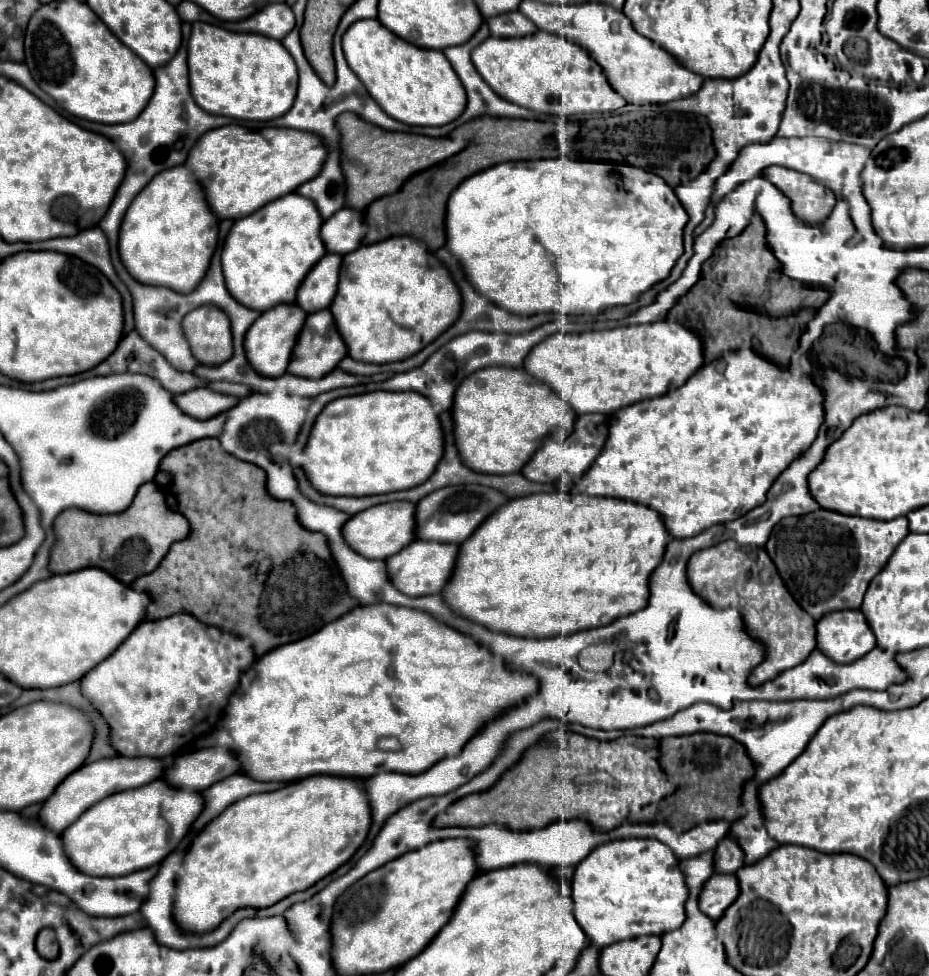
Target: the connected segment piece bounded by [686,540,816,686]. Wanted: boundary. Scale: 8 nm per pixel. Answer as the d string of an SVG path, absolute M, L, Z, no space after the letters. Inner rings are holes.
M726 540L716 546L698 550L686 564L686 578L694 594L712 604L712 608L724 608L726 600L732 596L738 596L738 600L748 598L744 612L746 632L766 648L764 660L752 668L748 676L750 686L772 680L780 672L798 666L816 648L814 618L802 612L800 606L792 600L764 548L740 546L734 540Z

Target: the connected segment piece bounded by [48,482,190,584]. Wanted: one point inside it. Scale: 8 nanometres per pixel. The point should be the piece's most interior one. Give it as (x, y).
(140, 536)

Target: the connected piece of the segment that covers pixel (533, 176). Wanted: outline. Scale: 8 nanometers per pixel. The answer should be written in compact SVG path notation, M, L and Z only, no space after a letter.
M550 158L550 160L526 160L526 162L504 162L486 168L458 184L450 194L446 206L446 250L460 262L470 286L484 298L492 300L498 308L518 314L534 316L546 312L558 314L602 314L612 306L632 304L642 292L652 288L656 282L668 278L672 266L682 256L682 232L688 222L688 214L674 196L674 190L656 174L640 170L628 164L614 162L576 162L570 158Z

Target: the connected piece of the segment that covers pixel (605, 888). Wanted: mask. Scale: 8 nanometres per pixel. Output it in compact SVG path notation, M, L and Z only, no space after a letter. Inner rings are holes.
M612 840L598 846L588 858L584 858L570 880L574 918L584 930L588 944L604 948L622 940L632 940L638 936L662 936L676 930L684 922L684 902L688 888L684 876L678 868L678 858L658 840Z

